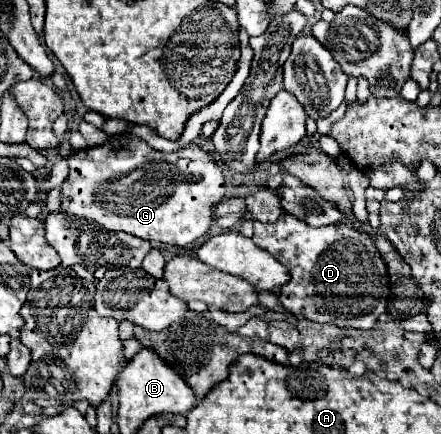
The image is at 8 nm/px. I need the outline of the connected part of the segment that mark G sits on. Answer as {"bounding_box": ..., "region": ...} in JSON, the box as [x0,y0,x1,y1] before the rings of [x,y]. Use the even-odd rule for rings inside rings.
{"bounding_box":[61,133,225,247],"region":[[[131,133],[111,135],[99,147],[75,151],[69,157],[69,177],[61,183],[61,209],[75,219],[91,219],[107,231],[125,231],[135,237],[185,247],[205,235],[215,221],[215,207],[225,197],[225,177],[213,153],[189,143],[177,153],[147,153],[147,143]]]}

